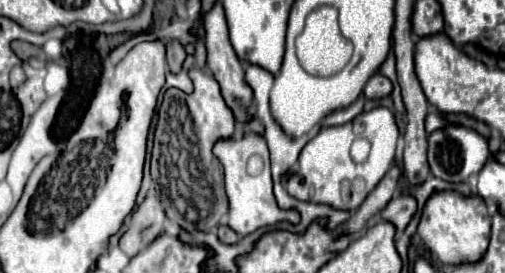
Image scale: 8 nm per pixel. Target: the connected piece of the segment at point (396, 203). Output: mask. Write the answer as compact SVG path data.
M400 195L400 197L390 199L390 203L380 211L380 217L384 221L390 221L398 229L398 233L402 233L410 221L410 217L414 215L414 211L416 211L416 201L412 197Z

